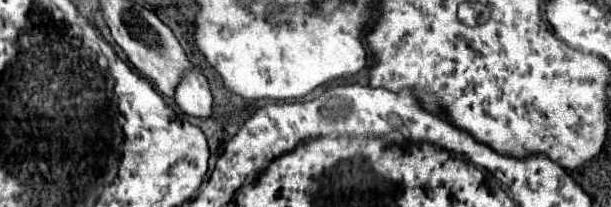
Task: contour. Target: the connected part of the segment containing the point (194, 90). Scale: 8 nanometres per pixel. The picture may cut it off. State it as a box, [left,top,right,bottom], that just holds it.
[174,69,214,119]

